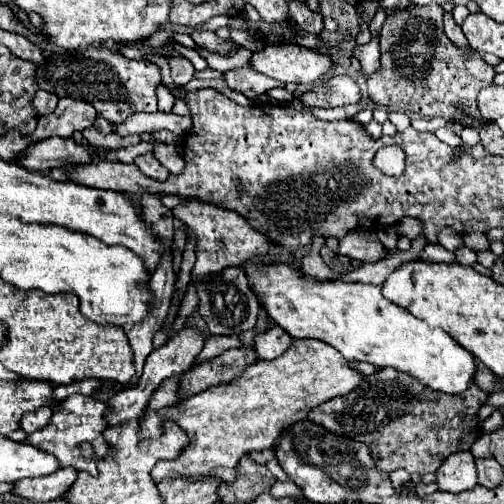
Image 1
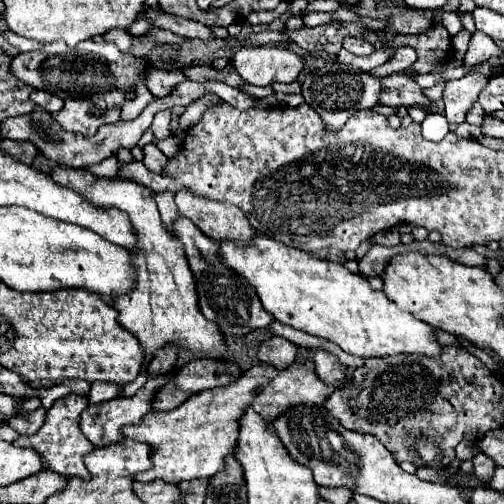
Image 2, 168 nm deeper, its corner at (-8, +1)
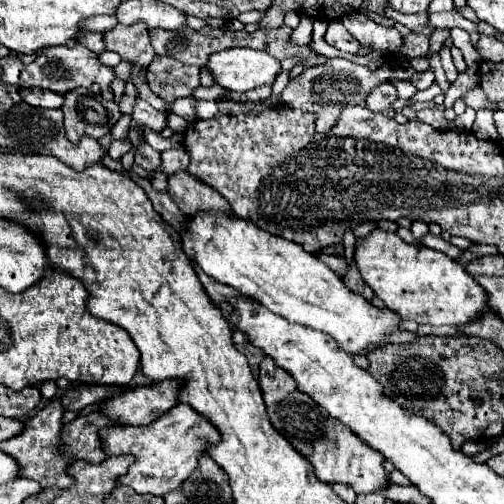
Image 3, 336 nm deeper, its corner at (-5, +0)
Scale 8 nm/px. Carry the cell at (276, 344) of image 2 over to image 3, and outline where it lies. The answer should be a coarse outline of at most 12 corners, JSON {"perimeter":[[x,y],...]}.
{"perimeter":[[259,364],[271,424],[327,484],[385,490],[385,458]]}

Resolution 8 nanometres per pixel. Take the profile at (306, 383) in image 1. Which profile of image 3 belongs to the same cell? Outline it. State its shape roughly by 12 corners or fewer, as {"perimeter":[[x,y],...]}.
{"perimeter":[[187,404],[147,426],[99,430],[135,456],[117,484],[165,496],[219,432]]}

